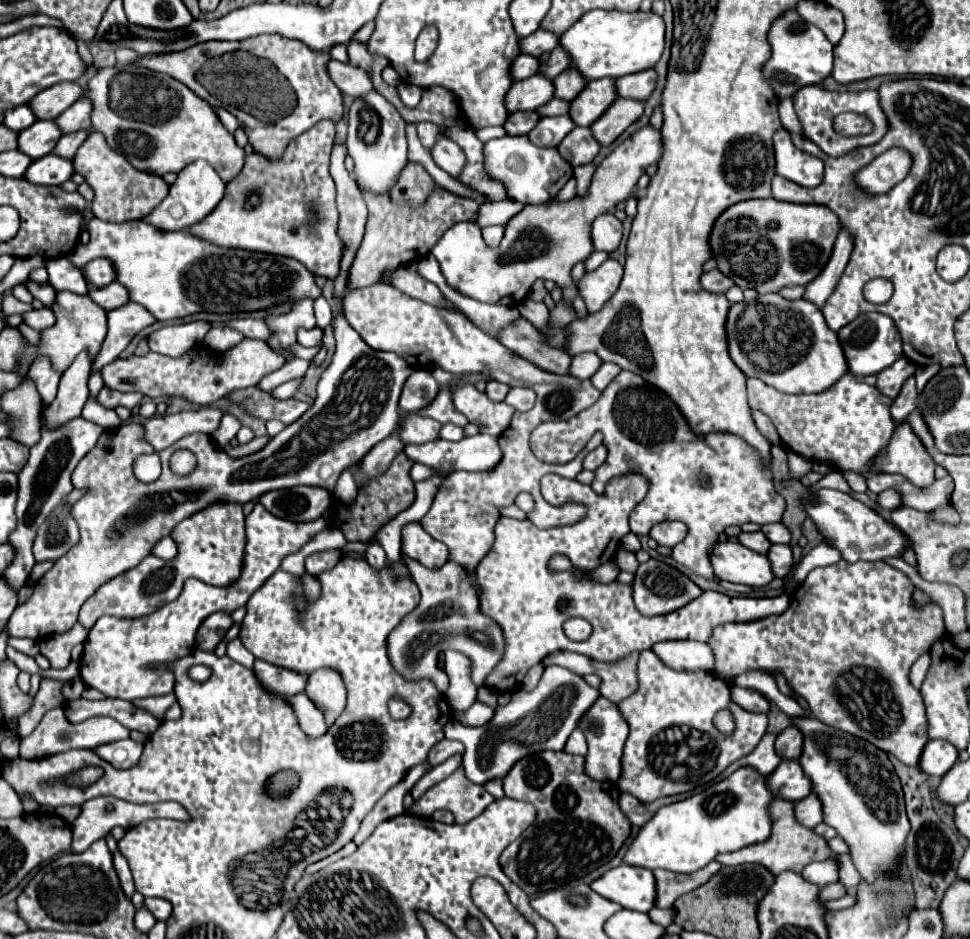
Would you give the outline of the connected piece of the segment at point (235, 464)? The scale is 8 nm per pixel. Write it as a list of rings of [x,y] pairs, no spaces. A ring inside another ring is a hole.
[[[340,316],[334,322],[334,336],[336,336],[336,352],[334,352],[330,366],[322,372],[322,376],[318,380],[318,396],[316,396],[314,404],[310,406],[310,410],[304,416],[300,416],[300,420],[292,422],[280,434],[276,434],[262,450],[258,450],[250,456],[244,456],[244,458],[228,456],[224,450],[216,448],[216,444],[212,442],[212,438],[208,434],[184,436],[184,440],[178,440],[172,448],[158,452],[160,460],[162,460],[162,474],[158,480],[146,484],[146,482],[136,480],[134,460],[142,454],[152,454],[154,448],[144,444],[144,440],[140,440],[140,424],[122,424],[114,432],[104,432],[100,438],[108,438],[108,446],[98,444],[96,448],[92,448],[84,456],[84,460],[80,460],[80,464],[76,466],[71,477],[72,484],[86,484],[90,488],[90,492],[84,498],[80,498],[72,510],[72,514],[76,516],[76,522],[80,526],[80,542],[66,556],[62,556],[60,560],[54,562],[54,566],[36,582],[32,598],[14,610],[14,614],[10,616],[10,622],[8,622],[8,634],[16,636],[16,638],[42,640],[44,636],[50,636],[50,634],[68,632],[76,624],[82,604],[102,584],[106,584],[114,576],[140,564],[152,552],[154,544],[160,538],[170,536],[170,532],[174,530],[174,526],[178,522],[182,522],[184,518],[188,518],[188,516],[192,516],[192,514],[196,514],[196,512],[200,512],[216,502],[246,504],[250,500],[258,500],[262,494],[266,494],[270,490],[292,488],[292,486],[302,486],[302,484],[324,486],[324,488],[332,490],[336,484],[336,476],[340,476],[342,468],[350,468],[350,466],[358,464],[358,460],[364,458],[364,454],[368,454],[380,440],[388,438],[396,430],[396,424],[400,422],[398,398],[400,398],[400,392],[402,392],[406,378],[412,374],[410,364],[404,362],[394,352],[372,350],[358,336],[358,332],[348,326],[344,316]],[[184,448],[188,448],[196,456],[196,468],[186,476],[178,476],[170,468],[170,456],[176,450],[184,450]]]

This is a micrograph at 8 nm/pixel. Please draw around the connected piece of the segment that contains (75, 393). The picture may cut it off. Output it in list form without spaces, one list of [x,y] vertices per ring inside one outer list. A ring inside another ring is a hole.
[[[84,350],[76,356],[72,366],[62,374],[56,400],[48,408],[44,408],[44,420],[48,424],[64,424],[80,416],[90,396],[88,376],[92,372],[92,364],[94,358]]]

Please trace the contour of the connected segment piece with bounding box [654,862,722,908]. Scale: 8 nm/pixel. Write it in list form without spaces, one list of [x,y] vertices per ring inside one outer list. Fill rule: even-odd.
[[[710,862],[706,868],[692,872],[692,874],[676,874],[676,872],[668,872],[668,870],[654,870],[656,876],[656,886],[658,886],[658,900],[656,906],[658,908],[672,908],[674,900],[686,892],[692,892],[696,888],[700,888],[704,882],[708,882],[718,870],[722,868],[722,864],[718,862]]]

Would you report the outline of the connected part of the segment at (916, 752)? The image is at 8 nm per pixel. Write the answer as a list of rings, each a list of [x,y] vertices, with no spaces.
[[[840,560],[824,568],[814,568],[804,584],[792,592],[788,612],[770,616],[768,620],[756,620],[756,624],[724,624],[716,628],[716,636],[708,642],[716,656],[716,672],[726,674],[728,678],[736,678],[748,670],[766,670],[772,674],[782,672],[788,684],[808,702],[812,714],[820,722],[852,732],[854,736],[872,742],[876,748],[894,754],[908,766],[920,766],[920,756],[928,742],[928,718],[922,696],[910,684],[908,674],[916,658],[928,652],[932,636],[940,636],[946,628],[938,604],[928,604],[924,612],[916,612],[916,608],[912,608],[912,592],[912,580],[886,562],[846,564],[846,560]]]

